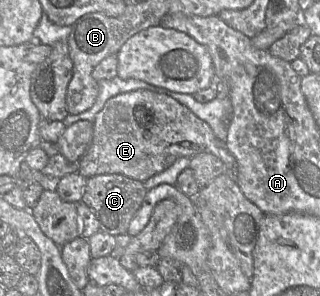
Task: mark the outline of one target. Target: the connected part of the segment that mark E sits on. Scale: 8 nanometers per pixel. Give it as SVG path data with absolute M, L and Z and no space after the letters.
M139 89L110 98L98 112L91 144L78 162L78 173L85 178L121 174L143 183L169 168L177 159L192 158L204 152L219 158L226 172L235 178L234 156L206 122L169 95Z

